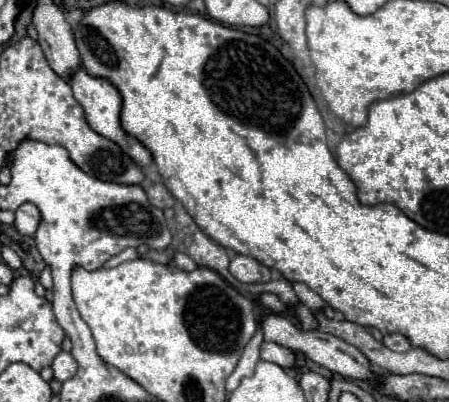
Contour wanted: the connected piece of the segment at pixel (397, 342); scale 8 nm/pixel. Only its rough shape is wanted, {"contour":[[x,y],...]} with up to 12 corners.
{"contour":[[386,335],[382,339],[390,351],[408,351],[412,347],[404,335]]}

